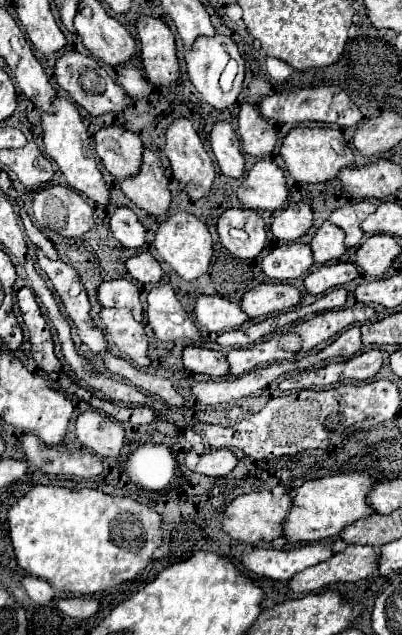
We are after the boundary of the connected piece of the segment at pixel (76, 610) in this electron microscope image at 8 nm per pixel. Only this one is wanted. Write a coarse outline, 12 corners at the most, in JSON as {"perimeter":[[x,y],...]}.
{"perimeter":[[58,598],[56,606],[70,618],[90,618],[96,598]]}

